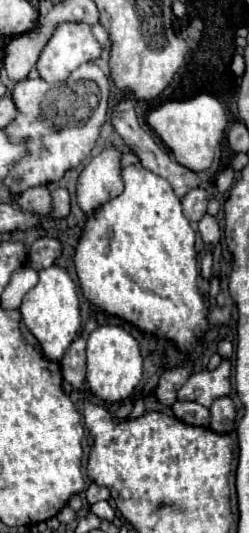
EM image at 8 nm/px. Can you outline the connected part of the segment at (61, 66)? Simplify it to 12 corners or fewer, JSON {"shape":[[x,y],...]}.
{"shape":[[60,24],[36,64],[62,82],[102,46],[88,24]]}

